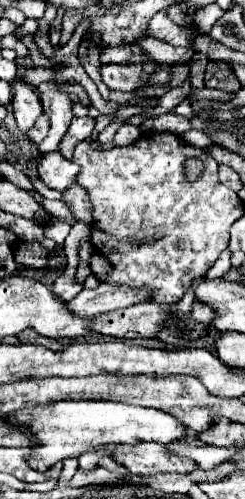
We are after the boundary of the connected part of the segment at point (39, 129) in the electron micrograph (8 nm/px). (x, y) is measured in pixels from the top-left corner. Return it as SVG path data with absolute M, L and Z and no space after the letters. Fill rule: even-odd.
M41 114L39 120L33 124L31 132L27 132L27 138L29 138L31 142L39 144L39 142L47 136L47 130L49 130L49 118L47 118L47 114Z

